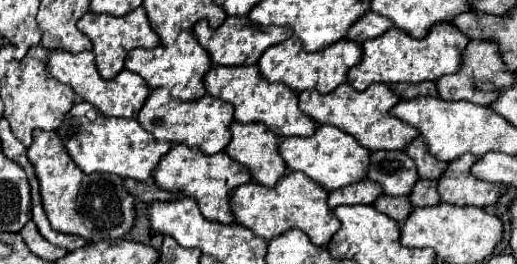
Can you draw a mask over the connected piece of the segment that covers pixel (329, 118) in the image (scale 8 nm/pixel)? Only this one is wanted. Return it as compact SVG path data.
M340 84L328 94L316 90L304 90L298 94L300 112L310 116L316 124L332 124L346 134L352 134L368 150L404 150L406 144L418 136L414 126L404 124L402 120L390 116L390 108L398 102L396 94L388 84L370 84L364 92L354 90L350 84Z

